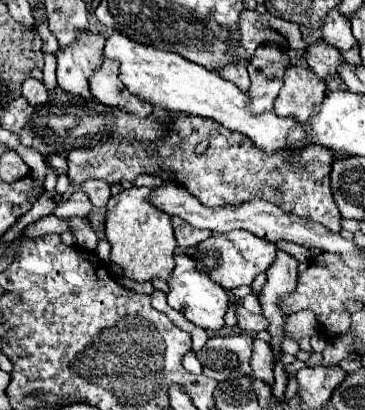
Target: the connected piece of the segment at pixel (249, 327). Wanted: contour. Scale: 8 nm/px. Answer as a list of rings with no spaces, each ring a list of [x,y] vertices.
[[[237,306],[237,324],[241,330],[245,330],[249,334],[257,334],[261,330],[267,330],[267,326],[269,326],[265,316],[255,316],[255,314],[247,312],[243,306]]]

